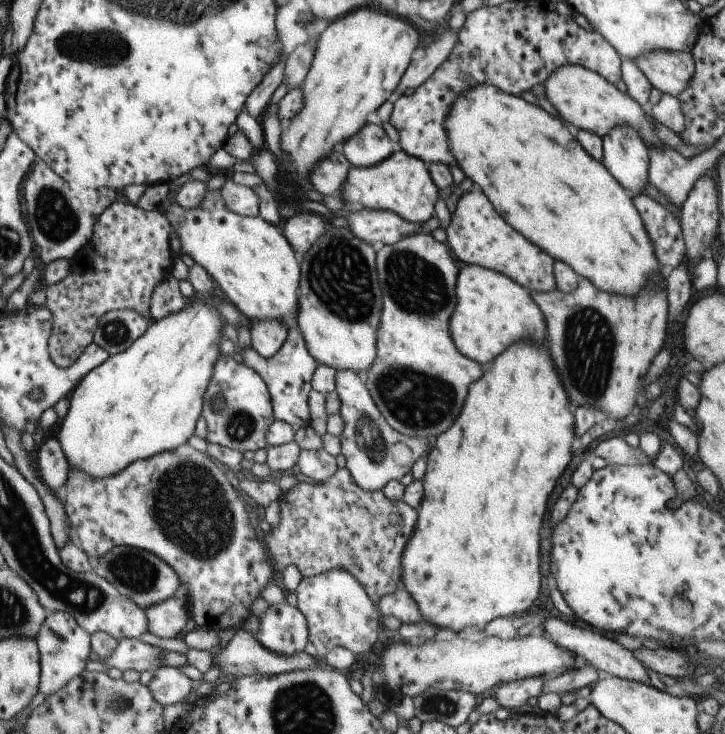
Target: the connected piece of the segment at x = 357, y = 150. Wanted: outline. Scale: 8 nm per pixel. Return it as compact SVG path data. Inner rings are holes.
M365 122L365 126L355 134L355 138L343 144L343 154L347 162L355 168L369 168L383 162L394 151L383 126Z

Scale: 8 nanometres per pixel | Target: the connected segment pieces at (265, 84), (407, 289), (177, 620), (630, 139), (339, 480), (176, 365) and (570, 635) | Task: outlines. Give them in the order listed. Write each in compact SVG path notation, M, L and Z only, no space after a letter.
M281 58L279 64L271 66L269 72L261 78L261 82L247 95L244 102L244 108L256 119L267 108L269 98L275 91L275 86L281 83L281 74L283 74L283 62L285 58Z
M417 233L404 236L391 245L375 249L375 270L381 289L381 316L375 332L375 360L360 373L375 408L385 418L387 426L408 437L439 436L455 422L461 404L465 400L471 382L481 378L481 366L463 358L449 336L447 320L455 306L455 280L457 264L445 243L437 242L429 235Z
M175 596L141 608L149 633L160 638L174 638L190 619L188 596Z
M615 126L601 136L601 164L609 174L629 190L633 196L641 195L647 186L647 149L639 132L629 126Z
M345 467L336 468L335 474L321 484L299 481L299 484L289 488L285 494L281 493L277 500L279 522L277 526L271 525L269 532L263 536L275 573L283 572L285 566L295 566L301 576L317 576L333 568L343 568L361 584L375 606L381 596L396 590L397 582L403 578L401 554L409 542L409 536L413 534L416 510L402 500L387 500L381 491L365 492L357 488Z
M218 291L200 296L195 294L192 300L186 300L185 308L167 314L157 322L150 321L147 330L127 350L108 356L105 362L78 381L71 397L67 398L68 409L55 435L69 466L67 474L73 468L79 468L91 478L107 478L125 470L131 462L151 458L187 443L200 416L203 393L211 380L213 364L221 357L219 344L224 336L221 332L224 319L215 306L213 295L228 301Z
M548 615L544 616L541 627L542 634L550 636L557 646L563 648L565 651L571 651L579 656L581 661L589 662L592 666L597 668L600 675L616 676L617 678L629 679L643 684L648 684L647 670L639 664L639 661L632 655L632 652L623 648L617 642L604 638L595 632L577 628L566 624L559 618L552 618Z

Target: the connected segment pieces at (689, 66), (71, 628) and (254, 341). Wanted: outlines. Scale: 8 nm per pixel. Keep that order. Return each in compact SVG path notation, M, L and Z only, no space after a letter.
M653 50L643 52L631 60L647 78L652 87L663 94L677 94L683 92L685 84L691 80L693 74L693 59L690 52L669 52L669 50Z
M55 610L55 612L48 613L37 632L35 637L37 645L37 652L39 653L39 686L38 692L44 694L45 697L50 694L55 694L58 690L61 690L71 678L79 676L81 672L85 670L85 662L89 660L90 650L90 634L87 634L67 612L61 612L61 610Z
M253 320L247 326L250 334L250 348L253 348L260 357L269 358L279 350L286 338L290 324L277 320Z

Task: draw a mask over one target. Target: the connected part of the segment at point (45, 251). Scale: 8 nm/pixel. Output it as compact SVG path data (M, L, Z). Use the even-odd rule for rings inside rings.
M41 160L32 163L22 185L21 194L25 202L24 222L42 268L57 258L59 260L73 258L91 238L97 216L119 197L119 192L111 188L86 190L70 185Z

